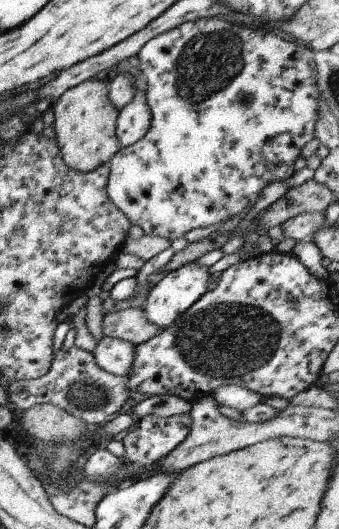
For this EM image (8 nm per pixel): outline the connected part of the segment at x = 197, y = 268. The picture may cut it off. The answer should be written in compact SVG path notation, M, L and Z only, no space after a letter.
M191 261L175 270L169 271L146 294L146 299L143 301L146 319L156 324L159 330L171 324L176 319L176 316L183 314L191 304L207 291L207 282L209 282L210 276L208 268Z

